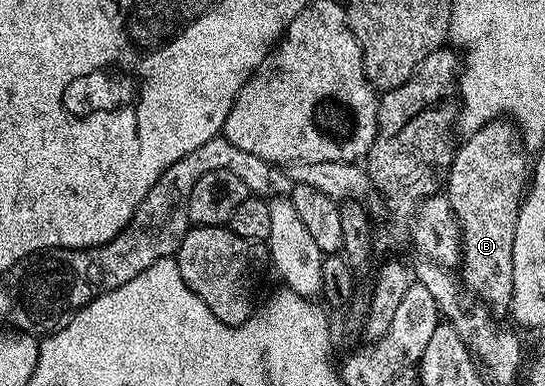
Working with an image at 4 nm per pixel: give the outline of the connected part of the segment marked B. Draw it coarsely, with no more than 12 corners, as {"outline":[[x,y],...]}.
{"outline":[[509,119],[456,146],[443,182],[460,281],[509,312],[527,150]]}

